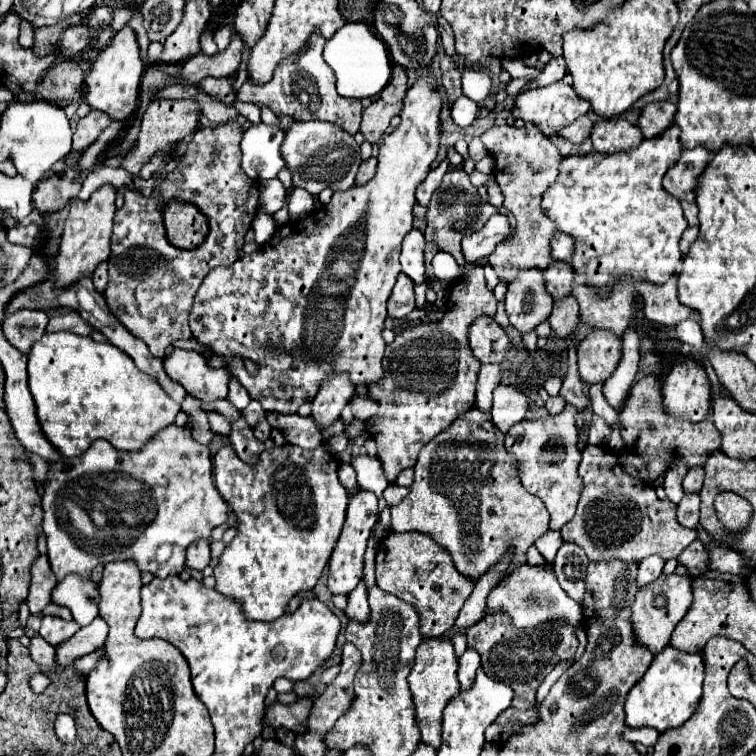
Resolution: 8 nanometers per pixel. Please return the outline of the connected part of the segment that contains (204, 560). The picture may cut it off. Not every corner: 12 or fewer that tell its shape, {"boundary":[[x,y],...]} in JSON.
{"boundary":[[210,541],[188,547],[186,567],[202,571],[210,563]]}

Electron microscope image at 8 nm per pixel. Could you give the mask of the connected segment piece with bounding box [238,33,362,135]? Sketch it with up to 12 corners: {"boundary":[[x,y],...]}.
{"boundary":[[324,37],[244,83],[238,99],[296,121],[360,127],[362,103],[336,93]]}

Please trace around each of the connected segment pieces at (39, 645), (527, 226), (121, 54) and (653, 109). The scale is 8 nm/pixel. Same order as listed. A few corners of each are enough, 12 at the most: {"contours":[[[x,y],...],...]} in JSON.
{"contours":[[[40,635],[30,639],[30,655],[40,665],[56,665],[56,649]],[[532,123],[480,139],[496,161],[514,235],[494,269],[548,269],[556,227],[540,199],[560,153]],[[118,31],[84,77],[84,101],[112,121],[138,109],[136,33]],[[670,101],[646,105],[638,119],[654,139],[674,125],[678,107]]]}

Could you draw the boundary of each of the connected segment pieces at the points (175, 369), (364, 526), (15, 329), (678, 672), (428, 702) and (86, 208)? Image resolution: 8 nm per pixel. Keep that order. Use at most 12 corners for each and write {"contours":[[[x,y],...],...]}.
{"contours":[[[174,349],[164,371],[200,401],[226,399],[228,373]],[[358,491],[328,563],[328,589],[348,595],[362,579],[378,499]],[[20,309],[4,319],[4,335],[28,353],[48,315]],[[668,645],[630,689],[626,727],[684,725],[702,657]],[[446,639],[422,641],[408,675],[420,741],[440,747],[442,711],[460,693]],[[116,191],[74,199],[56,257],[56,289],[110,257]]]}

